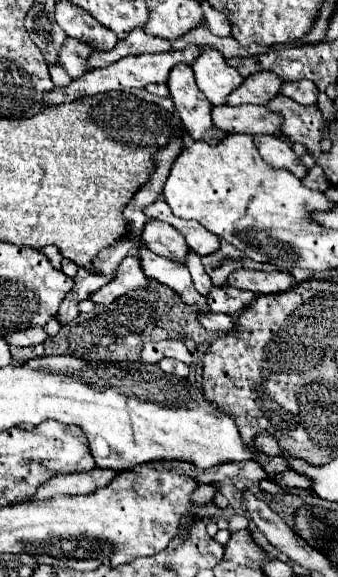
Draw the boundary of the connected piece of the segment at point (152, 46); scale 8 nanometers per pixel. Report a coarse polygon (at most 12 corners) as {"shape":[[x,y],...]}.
{"shape":[[133,30],[115,48],[91,54],[91,66],[103,68],[125,56],[169,52],[171,42]]}

